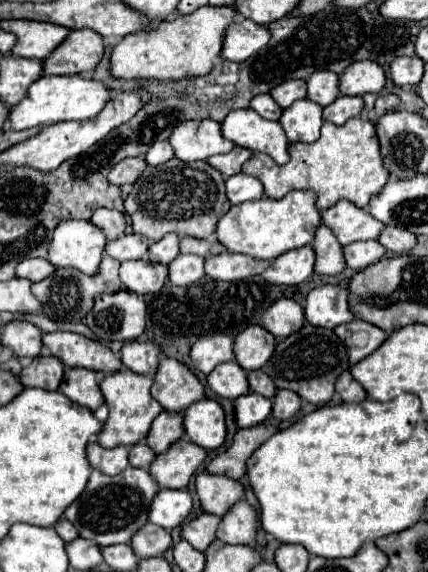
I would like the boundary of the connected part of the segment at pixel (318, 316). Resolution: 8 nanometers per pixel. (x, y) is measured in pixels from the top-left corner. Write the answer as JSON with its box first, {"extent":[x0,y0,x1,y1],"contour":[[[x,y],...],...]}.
{"extent":[306,284,354,328],"contour":[[[324,284],[314,288],[306,298],[306,320],[318,328],[336,328],[338,324],[354,320],[348,310],[348,288]]]}

